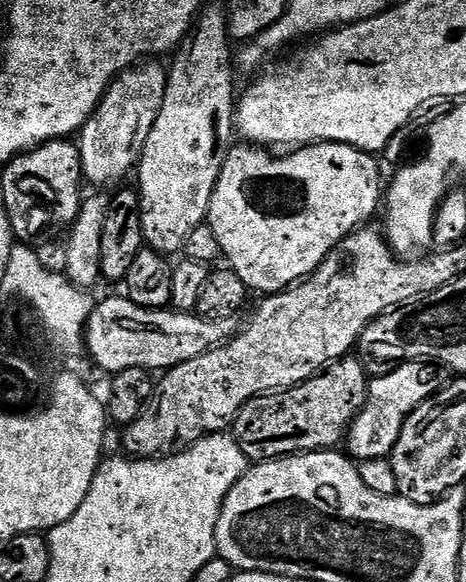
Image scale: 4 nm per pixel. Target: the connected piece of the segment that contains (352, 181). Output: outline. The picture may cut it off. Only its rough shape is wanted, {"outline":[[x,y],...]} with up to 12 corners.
{"outline":[[237,144],[207,224],[268,296],[383,202],[372,153]]}

